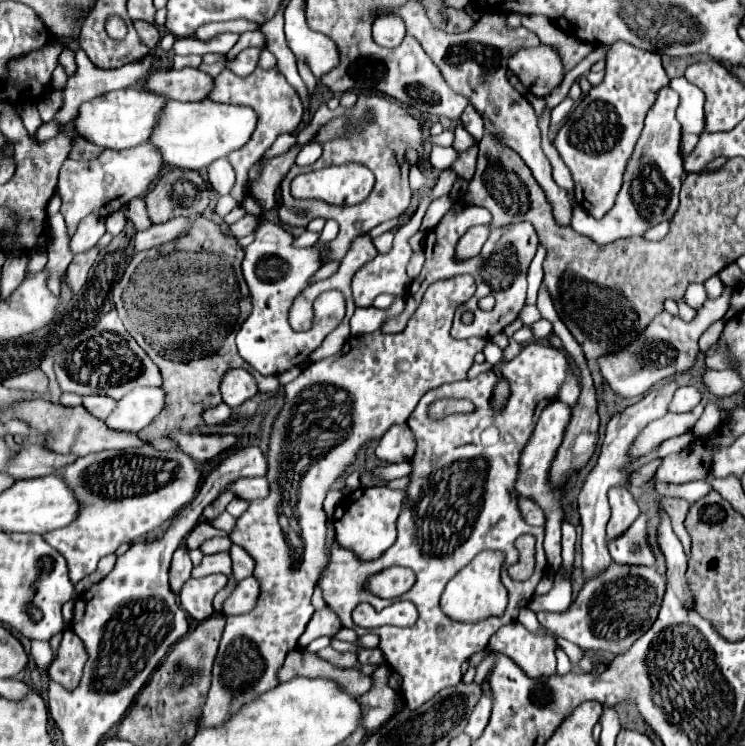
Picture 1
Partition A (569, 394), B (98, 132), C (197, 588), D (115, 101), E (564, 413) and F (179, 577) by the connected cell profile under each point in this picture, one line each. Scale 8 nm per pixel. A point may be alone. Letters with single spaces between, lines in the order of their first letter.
A
B D
C
E
F

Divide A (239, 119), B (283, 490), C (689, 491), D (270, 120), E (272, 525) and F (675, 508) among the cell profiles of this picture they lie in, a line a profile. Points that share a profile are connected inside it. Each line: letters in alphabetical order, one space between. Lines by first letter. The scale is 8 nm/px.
A
B E
C
D
F

